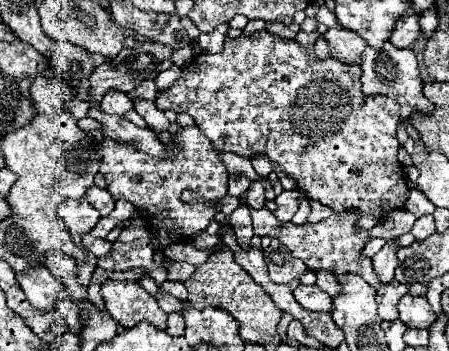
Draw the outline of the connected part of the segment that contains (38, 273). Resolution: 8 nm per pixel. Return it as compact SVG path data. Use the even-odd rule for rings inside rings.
M28 268L28 272L16 274L16 280L24 294L28 296L28 302L36 308L44 310L54 310L56 300L62 292L60 282L48 272L48 268Z

